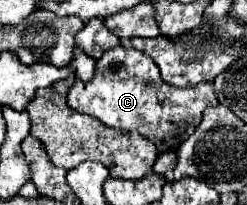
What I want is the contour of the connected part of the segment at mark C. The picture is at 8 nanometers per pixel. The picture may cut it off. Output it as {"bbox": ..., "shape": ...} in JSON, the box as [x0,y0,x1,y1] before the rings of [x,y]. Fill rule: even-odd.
{"bbox":[67,47,219,153],"shape":[[[115,47],[105,51],[97,61],[95,77],[87,83],[75,81],[67,99],[69,107],[79,113],[93,115],[113,129],[137,131],[143,137],[159,143],[159,153],[175,151],[181,141],[185,141],[185,137],[189,137],[201,123],[205,107],[219,103],[211,81],[201,81],[199,85],[187,89],[171,87],[161,79],[159,67],[153,63],[153,59],[133,47]]]}

